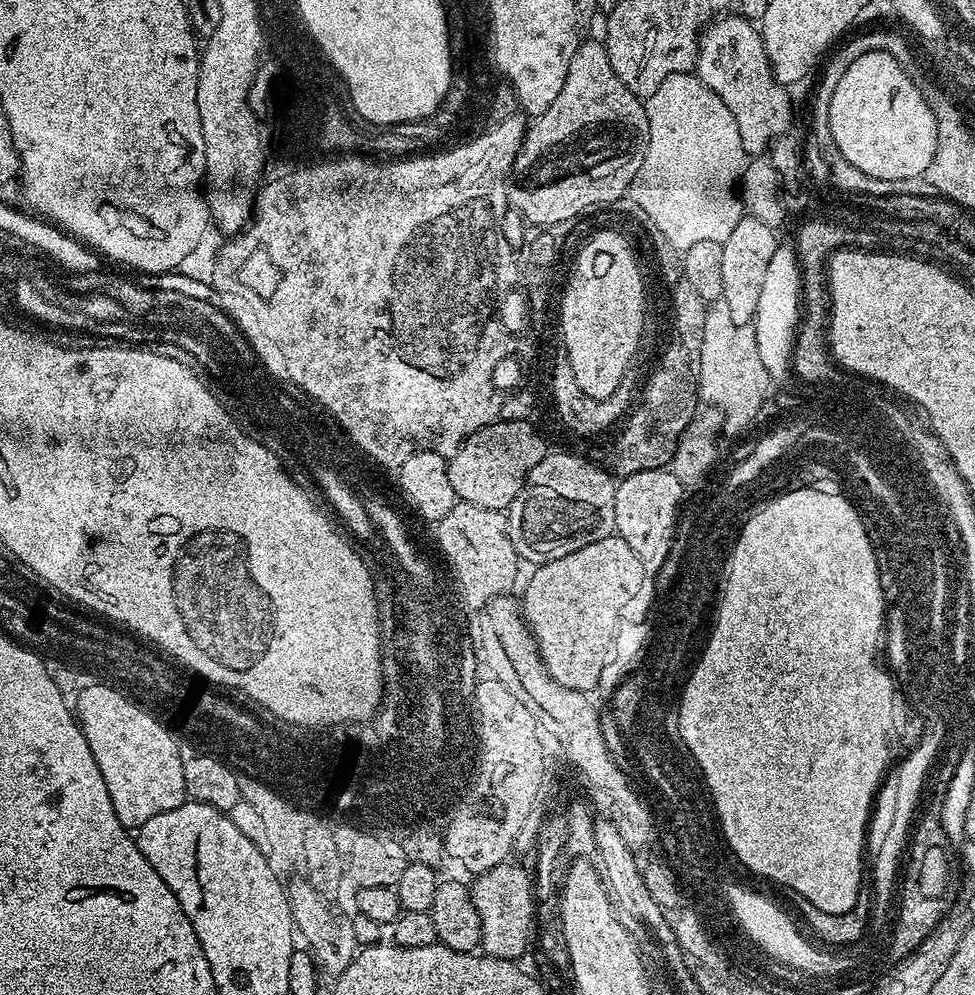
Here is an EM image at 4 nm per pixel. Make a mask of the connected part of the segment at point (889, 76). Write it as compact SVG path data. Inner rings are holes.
M871 52L862 54L862 58L854 58L850 66L846 66L846 74L842 74L842 79L838 81L838 86L834 90L834 98L830 98L830 110L826 117L826 130L834 134L834 142L838 142L838 150L842 150L842 158L854 166L861 177L869 176L871 179L917 179L923 177L926 166L930 166L930 158L934 158L934 146L938 146L938 126L930 106L924 100L924 93L920 91L918 85L908 77L908 72L898 66L898 62L890 54L885 52Z

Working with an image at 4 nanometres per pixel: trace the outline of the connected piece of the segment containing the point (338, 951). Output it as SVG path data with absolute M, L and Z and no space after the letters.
M301 878L291 885L287 885L288 901L292 911L292 922L295 931L305 940L307 951L312 953L312 959L315 960L317 969L321 973L329 972L332 978L341 976L354 962L358 951L358 945L354 938L354 926L352 925L352 916L346 914L343 916L338 909L332 908L333 901L320 892L311 880Z

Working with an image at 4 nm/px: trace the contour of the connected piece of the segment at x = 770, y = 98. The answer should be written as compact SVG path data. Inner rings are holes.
M724 14L707 25L700 34L694 74L721 98L733 114L742 146L749 157L767 153L781 129L789 127L789 108L785 99L789 89L772 75L766 46L753 21L739 14Z

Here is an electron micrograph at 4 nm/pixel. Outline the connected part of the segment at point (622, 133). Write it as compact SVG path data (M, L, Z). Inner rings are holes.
M599 39L581 40L578 50L574 50L574 58L570 58L570 70L566 70L562 91L554 102L550 102L550 110L527 125L520 153L512 167L515 191L517 188L524 195L520 200L521 217L541 221L563 220L588 204L620 196L620 188L628 184L630 170L640 164L640 157L645 156L650 142L650 122L644 106L645 101L634 95L622 78L614 74L614 66L610 66L603 43Z

